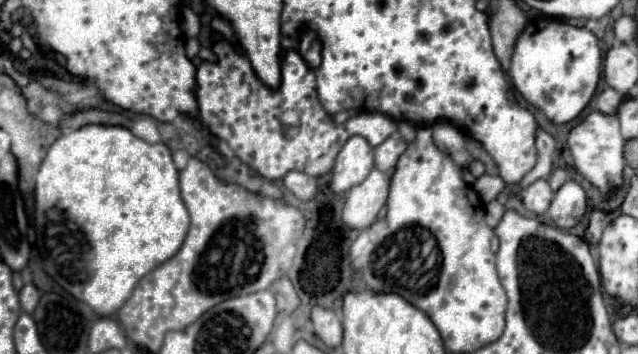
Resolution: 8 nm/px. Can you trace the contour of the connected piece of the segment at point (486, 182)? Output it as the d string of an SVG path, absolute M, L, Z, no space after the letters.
M484 174L484 176L480 176L474 182L474 190L478 192L478 196L482 198L484 204L492 202L500 194L502 188L504 188L504 182L502 182L500 176L488 176L488 174Z

